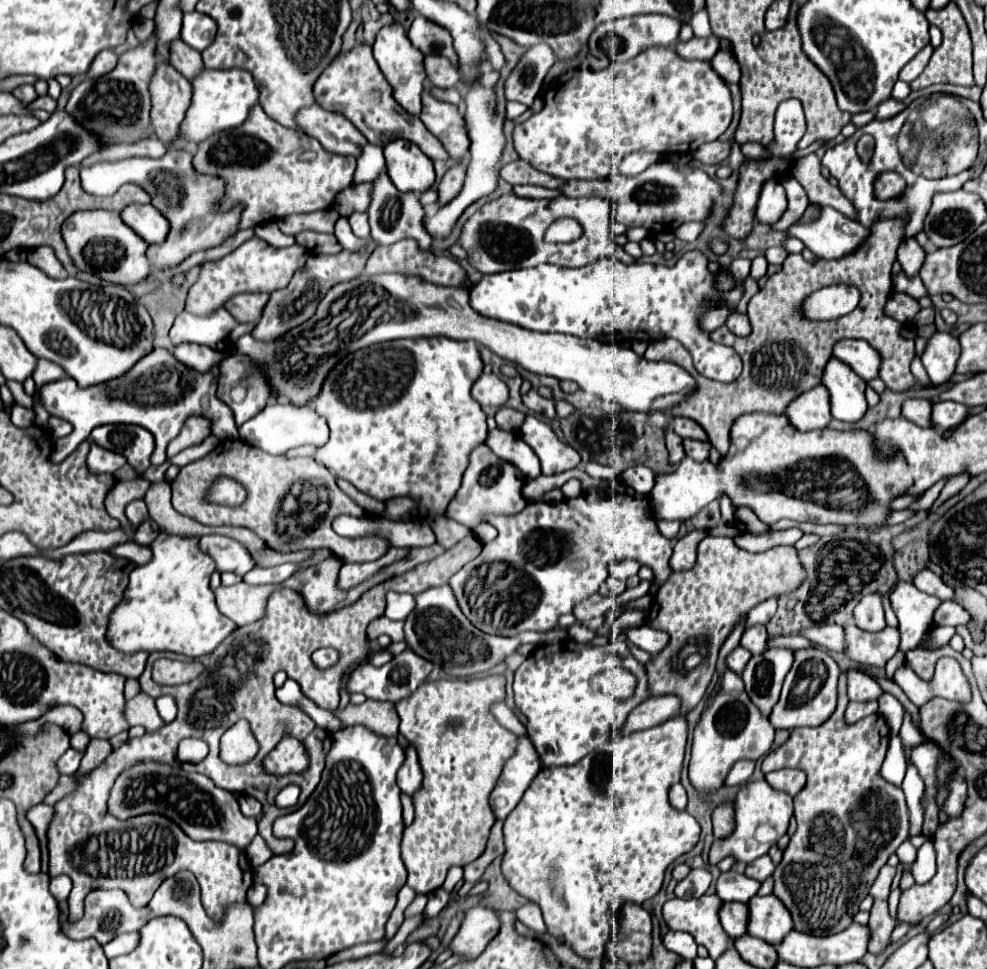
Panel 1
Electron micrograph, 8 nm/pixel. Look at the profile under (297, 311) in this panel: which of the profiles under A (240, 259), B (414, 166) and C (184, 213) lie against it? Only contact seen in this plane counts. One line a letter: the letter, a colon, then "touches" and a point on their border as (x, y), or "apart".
A: touches (291, 277)
B: apart
C: apart

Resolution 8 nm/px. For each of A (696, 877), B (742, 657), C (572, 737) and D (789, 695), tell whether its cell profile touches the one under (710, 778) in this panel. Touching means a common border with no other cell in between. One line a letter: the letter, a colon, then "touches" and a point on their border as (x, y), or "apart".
A: apart
B: touches (734, 671)
C: apart
D: touches (771, 723)

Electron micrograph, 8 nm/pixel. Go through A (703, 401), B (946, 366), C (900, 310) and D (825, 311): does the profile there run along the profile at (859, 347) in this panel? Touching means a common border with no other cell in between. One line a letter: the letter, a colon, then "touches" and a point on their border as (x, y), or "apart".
A: touches (868, 343)
B: apart
C: apart
D: apart

